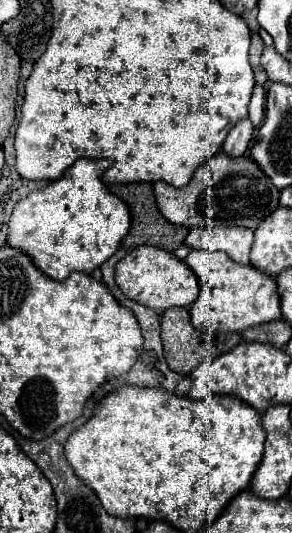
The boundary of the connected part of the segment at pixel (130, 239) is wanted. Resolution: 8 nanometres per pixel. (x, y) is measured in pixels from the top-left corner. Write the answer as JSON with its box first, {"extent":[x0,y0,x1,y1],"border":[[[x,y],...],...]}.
{"extent":[106,182,188,252],"border":[[[142,182],[142,184],[106,184],[106,188],[112,194],[116,194],[118,198],[122,198],[128,204],[130,214],[132,214],[132,228],[126,234],[126,238],[122,240],[124,250],[130,252],[130,250],[146,244],[146,246],[156,246],[156,248],[162,248],[166,252],[172,252],[178,246],[182,246],[182,242],[188,234],[188,228],[172,226],[160,216],[158,208],[156,208],[156,202],[154,202],[154,194],[152,194],[152,184],[148,184],[148,182]]]}

